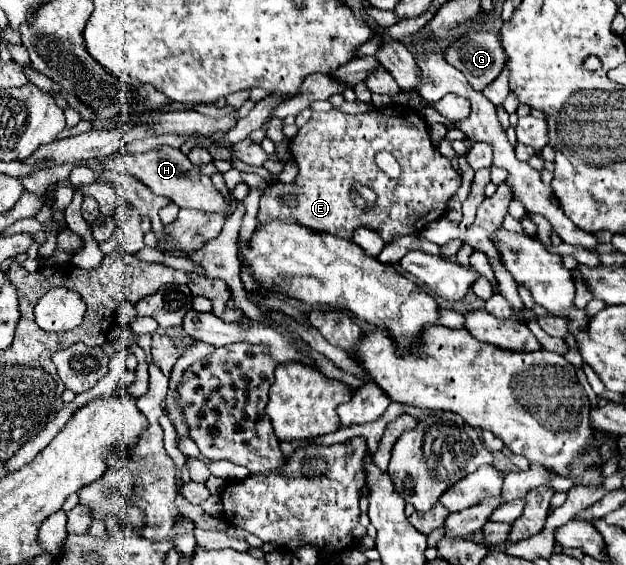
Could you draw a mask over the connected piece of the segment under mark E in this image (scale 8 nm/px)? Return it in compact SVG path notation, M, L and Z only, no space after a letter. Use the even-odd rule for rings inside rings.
M386 107L358 115L348 115L338 109L312 113L310 121L290 141L290 151L300 173L292 187L284 189L296 195L298 205L286 207L280 199L266 199L268 195L288 195L280 193L280 187L270 187L270 191L264 191L260 197L258 221L262 225L280 219L342 239L352 239L352 233L358 227L366 227L376 231L388 245L396 235L420 233L430 221L440 219L448 209L448 199L462 183L460 175L452 169L450 159L436 151L428 135L428 125L416 111L402 115L394 107ZM380 151L390 151L398 159L402 167L398 179L388 179L384 177L384 171L378 169L374 157ZM358 185L366 185L378 195L372 209L360 209L352 201L352 191Z

